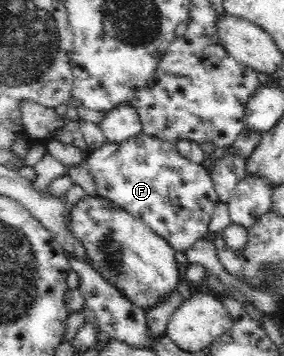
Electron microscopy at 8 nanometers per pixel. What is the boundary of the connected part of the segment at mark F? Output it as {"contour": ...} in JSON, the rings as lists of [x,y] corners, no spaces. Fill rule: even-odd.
{"contour":[[[144,133],[134,134],[120,142],[106,141],[100,148],[89,153],[86,167],[95,180],[98,197],[109,200],[130,216],[142,220],[152,232],[168,241],[174,250],[188,250],[209,233],[212,214],[219,203],[209,169],[184,158],[173,143]]]}

